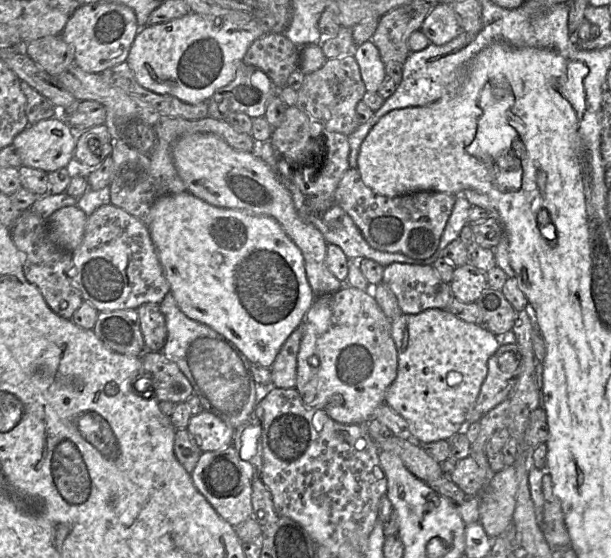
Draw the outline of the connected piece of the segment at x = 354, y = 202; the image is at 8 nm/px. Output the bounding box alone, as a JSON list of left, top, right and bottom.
[333,168,456,260]

